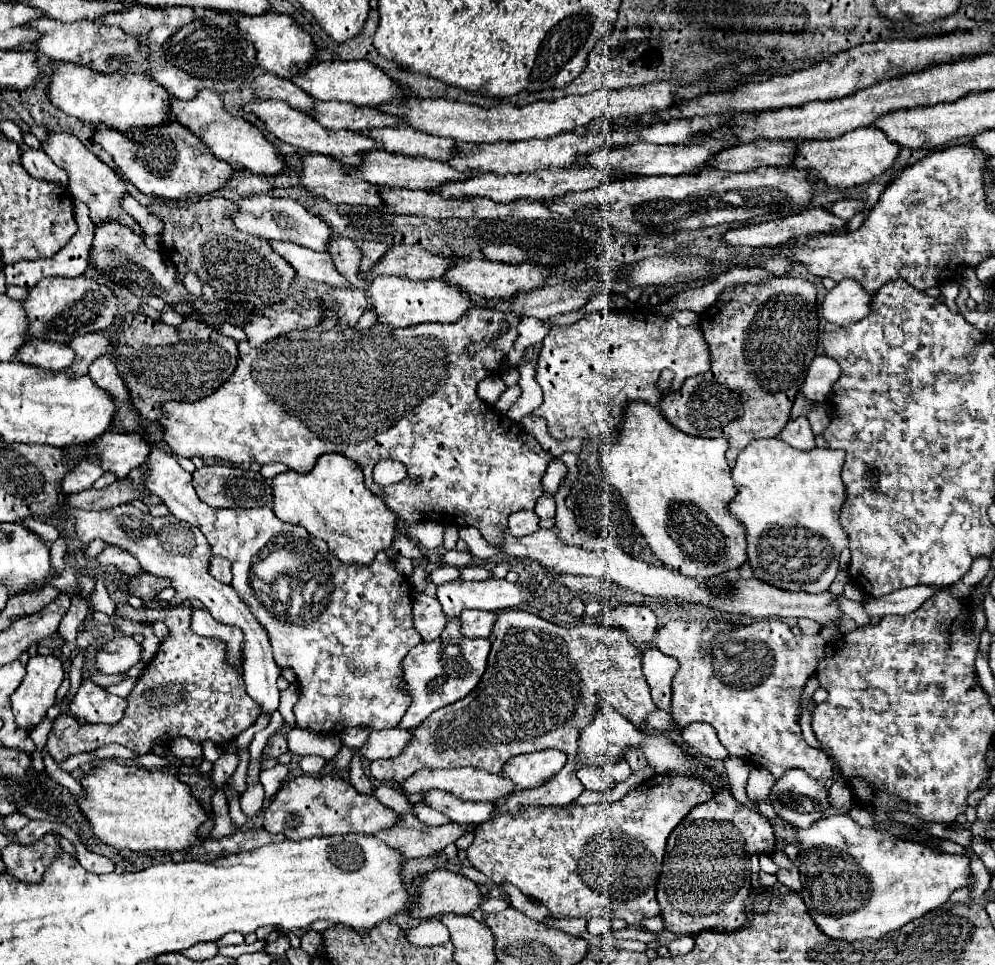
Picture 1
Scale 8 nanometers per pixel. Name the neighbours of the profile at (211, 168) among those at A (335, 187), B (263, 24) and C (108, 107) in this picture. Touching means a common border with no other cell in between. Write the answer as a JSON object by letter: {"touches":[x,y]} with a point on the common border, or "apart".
{"A":"apart","B":"apart","C":{"touches":[132,129]}}

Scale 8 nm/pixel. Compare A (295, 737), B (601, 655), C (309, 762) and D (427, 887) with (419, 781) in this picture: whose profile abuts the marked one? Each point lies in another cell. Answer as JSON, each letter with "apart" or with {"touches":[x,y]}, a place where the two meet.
{"A":"apart","B":{"touches":[452,768]},"C":"apart","D":"apart"}

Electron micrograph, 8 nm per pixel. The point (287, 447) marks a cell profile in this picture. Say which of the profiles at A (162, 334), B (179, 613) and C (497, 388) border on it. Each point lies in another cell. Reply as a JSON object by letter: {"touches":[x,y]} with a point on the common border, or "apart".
{"A":{"touches":[200,397]},"B":"apart","C":{"touches":[477,386]}}

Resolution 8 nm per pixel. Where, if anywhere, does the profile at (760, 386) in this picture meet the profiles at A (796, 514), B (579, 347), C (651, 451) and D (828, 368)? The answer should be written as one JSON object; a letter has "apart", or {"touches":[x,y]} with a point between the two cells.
{"A":{"touches":[752,441]},"B":{"touches":[709,358]},"C":{"touches":[696,435]},"D":{"touches":[807,372]}}

